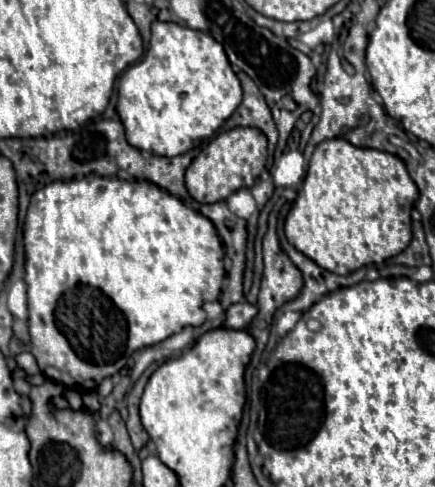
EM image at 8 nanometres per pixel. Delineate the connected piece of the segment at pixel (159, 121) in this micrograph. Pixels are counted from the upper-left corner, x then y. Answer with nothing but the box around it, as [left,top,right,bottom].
[116,22,240,156]

